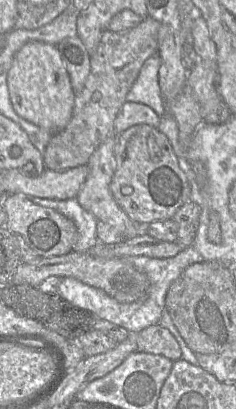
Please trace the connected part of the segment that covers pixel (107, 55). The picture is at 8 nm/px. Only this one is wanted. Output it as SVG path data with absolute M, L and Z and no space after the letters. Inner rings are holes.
M147 16L139 25L126 31L112 32L105 30L95 53L90 55L90 72L84 87L75 93L72 117L66 127L53 133L43 153L46 169L65 171L87 164L95 149L109 136L116 135L114 121L123 106L125 95L135 82L143 63L158 51L158 33L160 23Z

